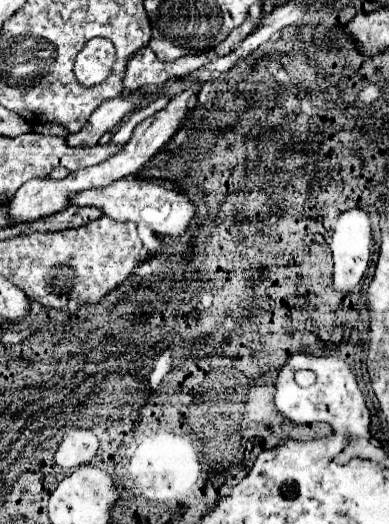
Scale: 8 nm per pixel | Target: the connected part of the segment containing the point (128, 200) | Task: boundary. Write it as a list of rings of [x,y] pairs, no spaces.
[[[128,176],[126,182],[130,182],[132,188],[124,188],[122,182],[118,180],[106,188],[92,188],[92,190],[72,194],[70,204],[72,206],[96,206],[104,210],[106,216],[118,222],[146,224],[158,236],[182,236],[192,224],[196,224],[198,212],[194,204],[174,186],[166,186],[160,182],[144,182],[144,180],[136,180],[134,176]]]

